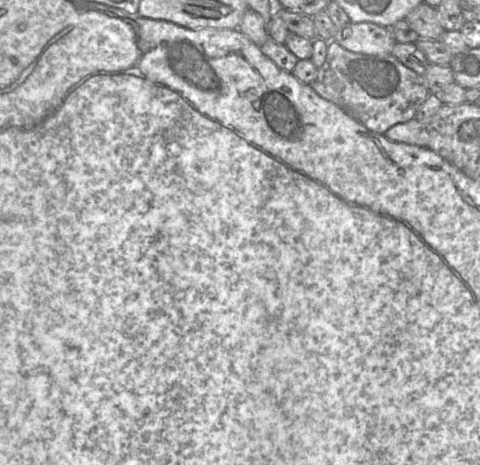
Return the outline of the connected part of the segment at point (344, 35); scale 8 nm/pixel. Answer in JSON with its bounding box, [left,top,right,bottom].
[334,22,396,55]

